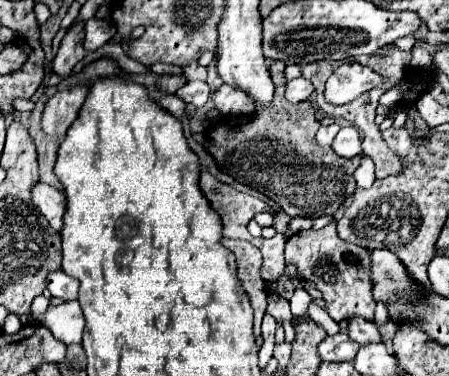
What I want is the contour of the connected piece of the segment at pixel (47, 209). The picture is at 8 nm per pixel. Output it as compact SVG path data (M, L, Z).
M37 181L33 185L33 191L31 191L31 201L41 211L41 215L45 215L49 225L55 231L59 231L61 225L63 225L61 217L63 217L63 211L65 211L65 195L63 195L63 191Z

